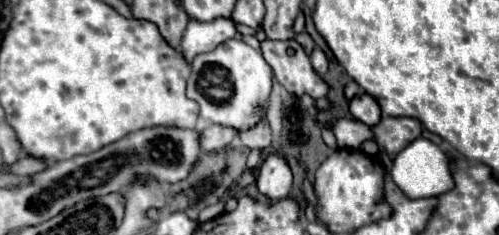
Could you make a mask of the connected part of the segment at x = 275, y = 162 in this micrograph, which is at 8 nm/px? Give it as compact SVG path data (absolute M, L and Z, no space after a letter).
M269 155L257 171L257 187L269 199L287 197L293 183L289 165L279 155Z

